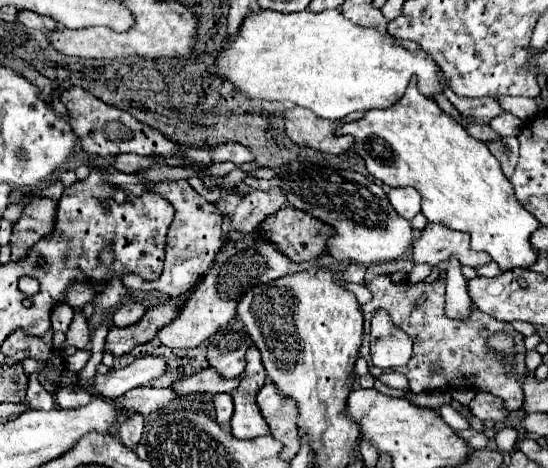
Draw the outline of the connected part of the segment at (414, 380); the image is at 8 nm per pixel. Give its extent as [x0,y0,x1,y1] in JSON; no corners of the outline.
[360,276,528,412]

